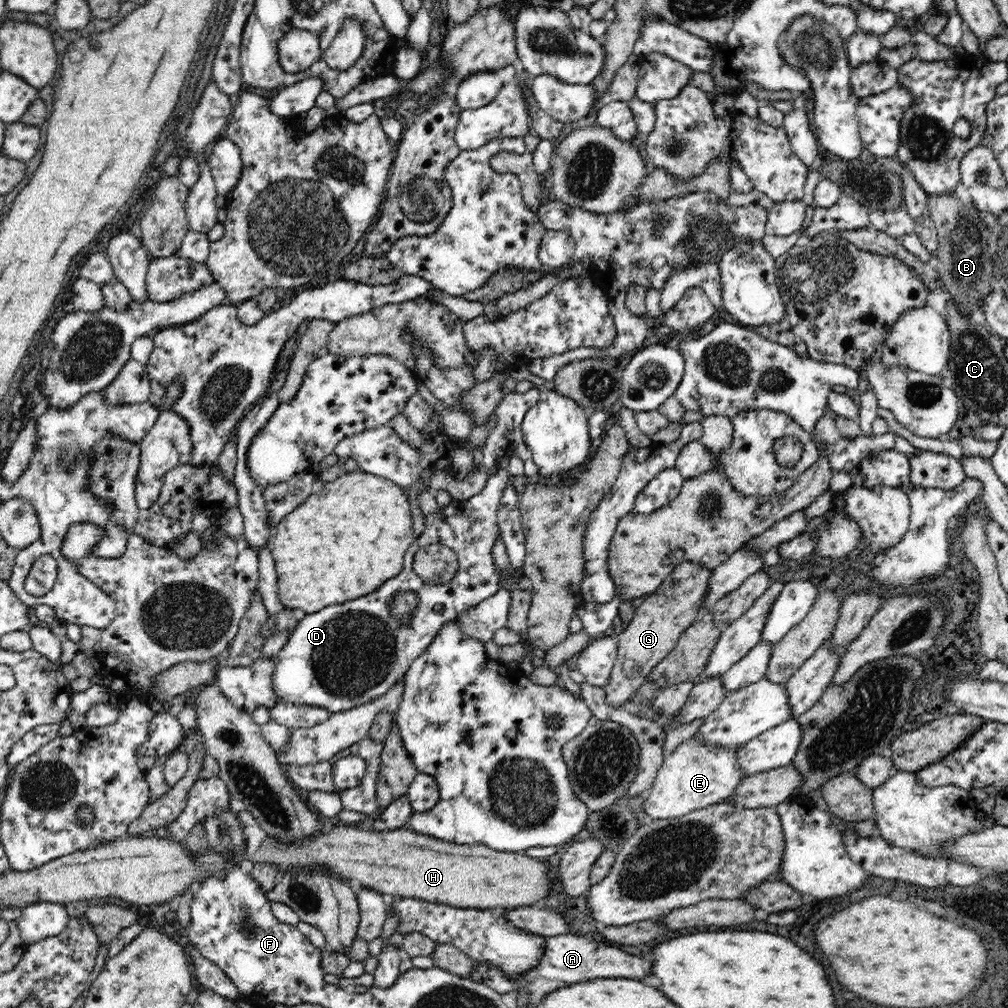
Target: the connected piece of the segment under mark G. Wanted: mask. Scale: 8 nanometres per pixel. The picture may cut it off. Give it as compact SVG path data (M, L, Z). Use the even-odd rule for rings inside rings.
M696 563L679 564L653 593L645 597L635 610L633 619L623 632L616 636L617 658L606 680L607 684L602 687L607 706L622 709L630 702L633 695L646 683L653 668L674 649L682 632L695 623L694 616L702 606L710 574L710 569Z

